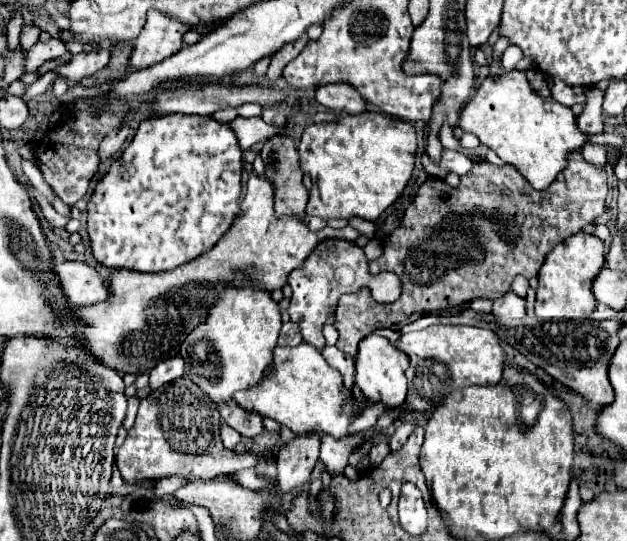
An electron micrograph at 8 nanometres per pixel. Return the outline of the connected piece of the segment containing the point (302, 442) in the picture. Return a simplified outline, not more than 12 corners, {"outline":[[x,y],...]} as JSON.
{"outline":[[296,436],[276,456],[278,490],[310,480],[320,436]]}

